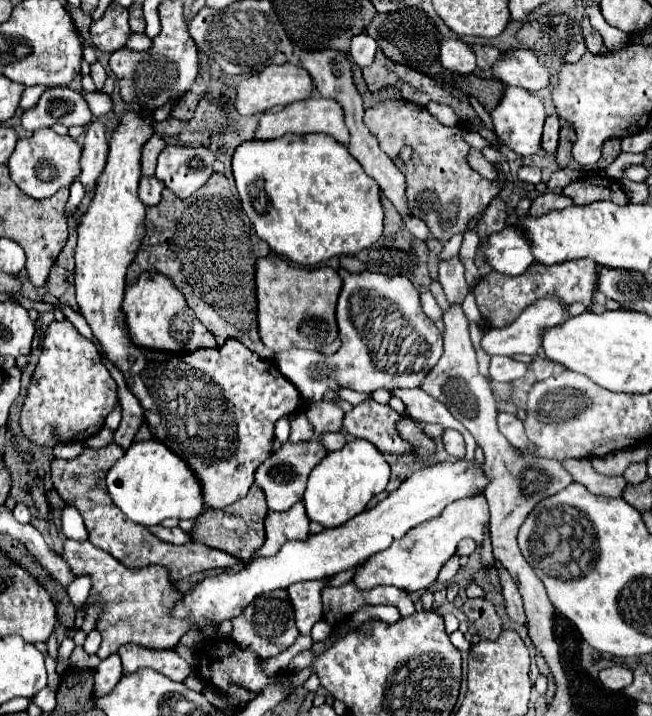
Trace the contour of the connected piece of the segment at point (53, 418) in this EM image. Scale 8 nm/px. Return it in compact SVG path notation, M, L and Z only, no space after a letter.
M54 319L48 325L42 355L28 385L26 401L22 407L20 425L24 433L42 447L54 447L54 427L64 439L86 441L104 427L104 419L118 403L118 385L106 369L98 347L80 335L68 319Z

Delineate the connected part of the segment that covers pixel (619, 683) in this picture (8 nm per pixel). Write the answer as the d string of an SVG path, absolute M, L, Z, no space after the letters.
M612 665L608 669L602 669L598 673L598 679L600 683L610 689L610 691L620 691L624 687L628 687L634 679L632 679L632 669L628 669L626 665Z

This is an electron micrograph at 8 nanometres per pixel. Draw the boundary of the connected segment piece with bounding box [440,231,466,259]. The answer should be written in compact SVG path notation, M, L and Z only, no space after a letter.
M464 231L464 233L456 233L456 235L454 235L446 245L444 245L440 257L442 257L442 259L450 259L450 257L454 257L454 255L460 251L460 245L462 245L464 235L466 235L466 231Z

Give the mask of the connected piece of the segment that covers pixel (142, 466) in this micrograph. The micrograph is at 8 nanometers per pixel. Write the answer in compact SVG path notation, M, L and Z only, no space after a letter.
M156 439L132 443L130 449L126 449L124 457L108 471L106 489L114 505L128 519L146 527L158 525L168 517L196 519L204 511L198 479L178 455L170 453L170 449L166 449Z

